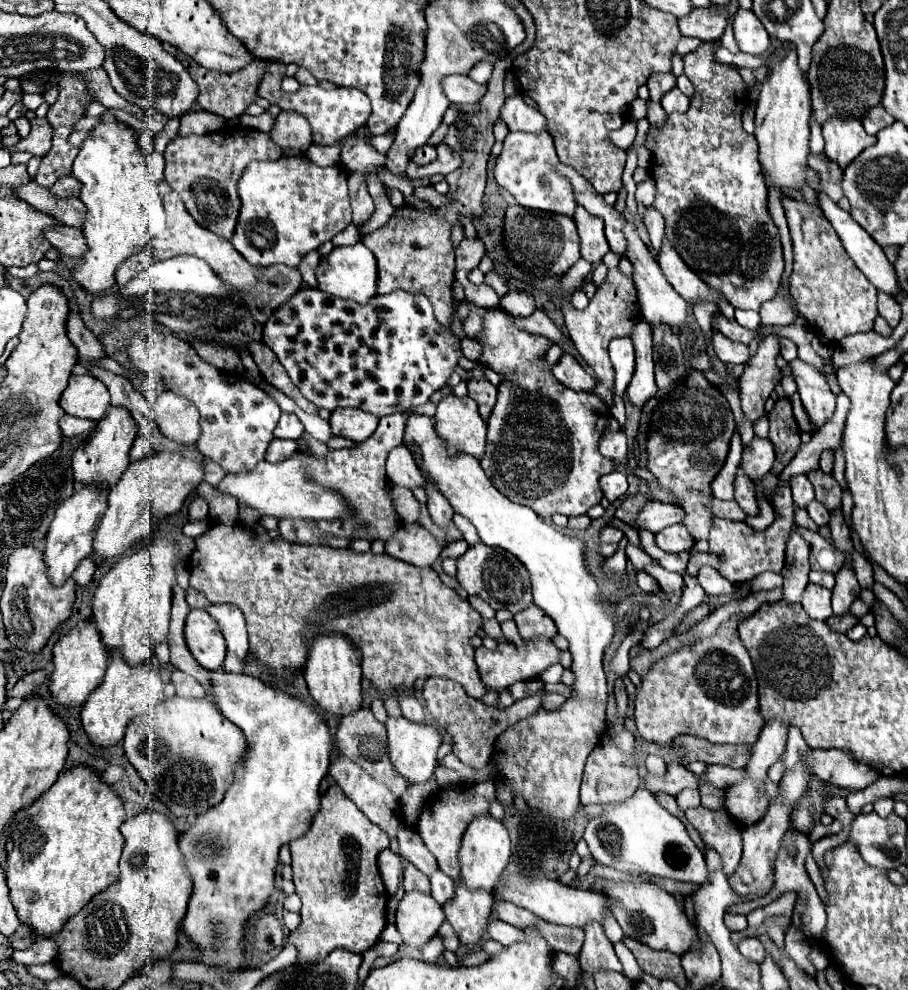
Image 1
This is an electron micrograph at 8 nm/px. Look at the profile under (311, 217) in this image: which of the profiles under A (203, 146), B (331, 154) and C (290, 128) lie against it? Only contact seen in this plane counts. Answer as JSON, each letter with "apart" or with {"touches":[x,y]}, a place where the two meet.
{"A":{"touches":[237,189]},"B":{"touches":[317,163]},"C":{"touches":[293,154]}}

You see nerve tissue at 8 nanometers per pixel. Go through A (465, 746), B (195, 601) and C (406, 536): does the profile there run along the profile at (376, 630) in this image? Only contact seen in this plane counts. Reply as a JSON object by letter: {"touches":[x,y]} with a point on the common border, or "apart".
{"A":{"touches":[454,681]},"B":{"touches":[200,593]},"C":{"touches":[406,561]}}

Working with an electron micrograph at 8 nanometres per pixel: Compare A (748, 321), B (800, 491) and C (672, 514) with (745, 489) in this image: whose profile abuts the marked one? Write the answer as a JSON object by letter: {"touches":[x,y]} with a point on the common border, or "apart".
{"A":"apart","B":"apart","C":"apart"}

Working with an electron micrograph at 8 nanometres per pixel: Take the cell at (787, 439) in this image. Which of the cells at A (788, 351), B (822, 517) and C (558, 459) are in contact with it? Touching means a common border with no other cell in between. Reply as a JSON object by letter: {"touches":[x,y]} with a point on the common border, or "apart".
{"A":"apart","B":"apart","C":"apart"}

